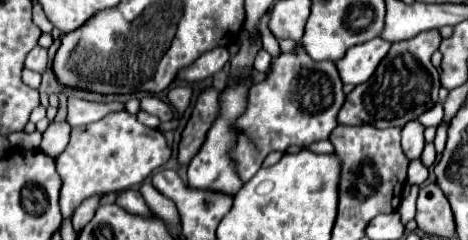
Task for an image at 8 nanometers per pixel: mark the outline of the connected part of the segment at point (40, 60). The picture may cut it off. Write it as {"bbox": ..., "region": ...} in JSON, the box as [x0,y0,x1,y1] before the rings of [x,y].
{"bbox":[25,46,47,72],"region":[[[35,46],[25,58],[25,68],[35,70],[35,72],[43,72],[45,66],[47,66],[47,50],[41,46]]]}

